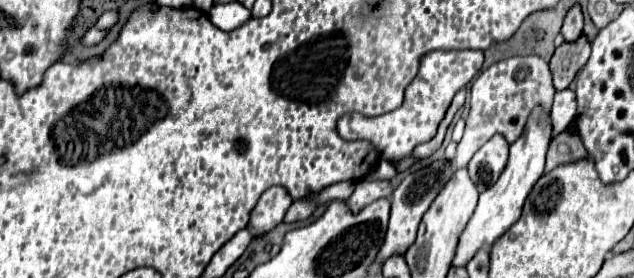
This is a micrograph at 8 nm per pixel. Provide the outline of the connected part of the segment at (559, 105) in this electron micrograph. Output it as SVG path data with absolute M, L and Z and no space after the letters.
M572 89L556 91L552 103L552 119L556 125L568 125L576 117L576 93Z

